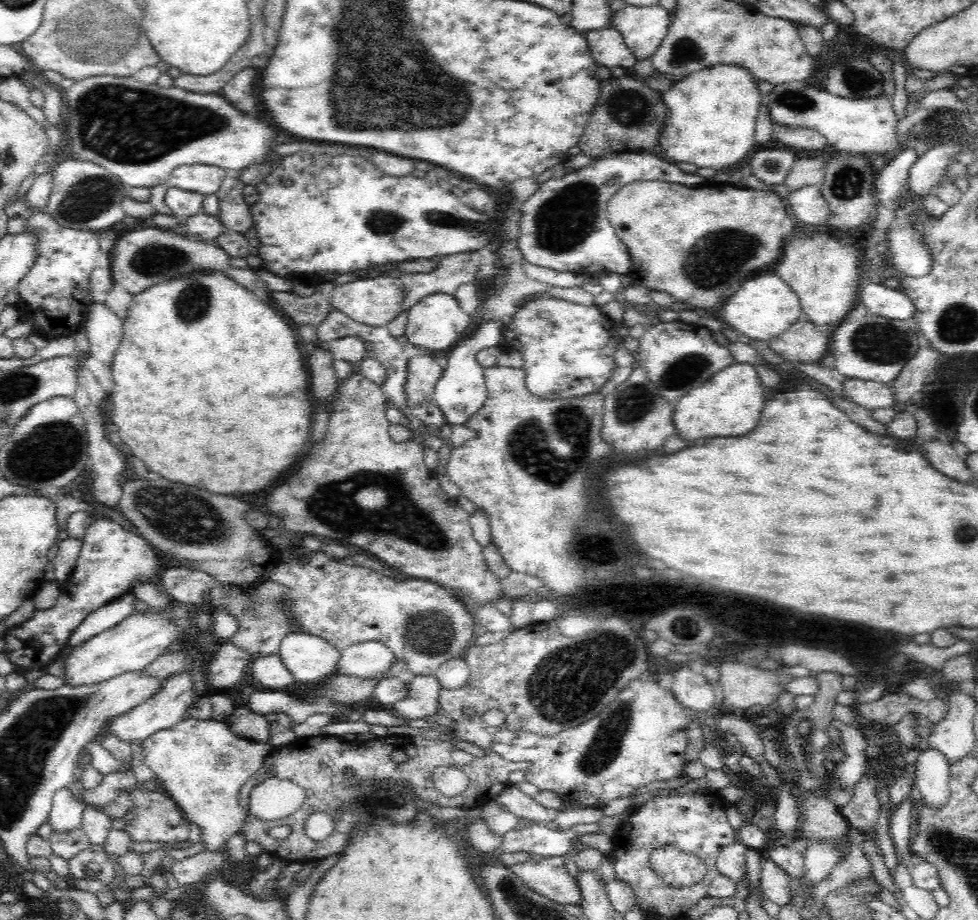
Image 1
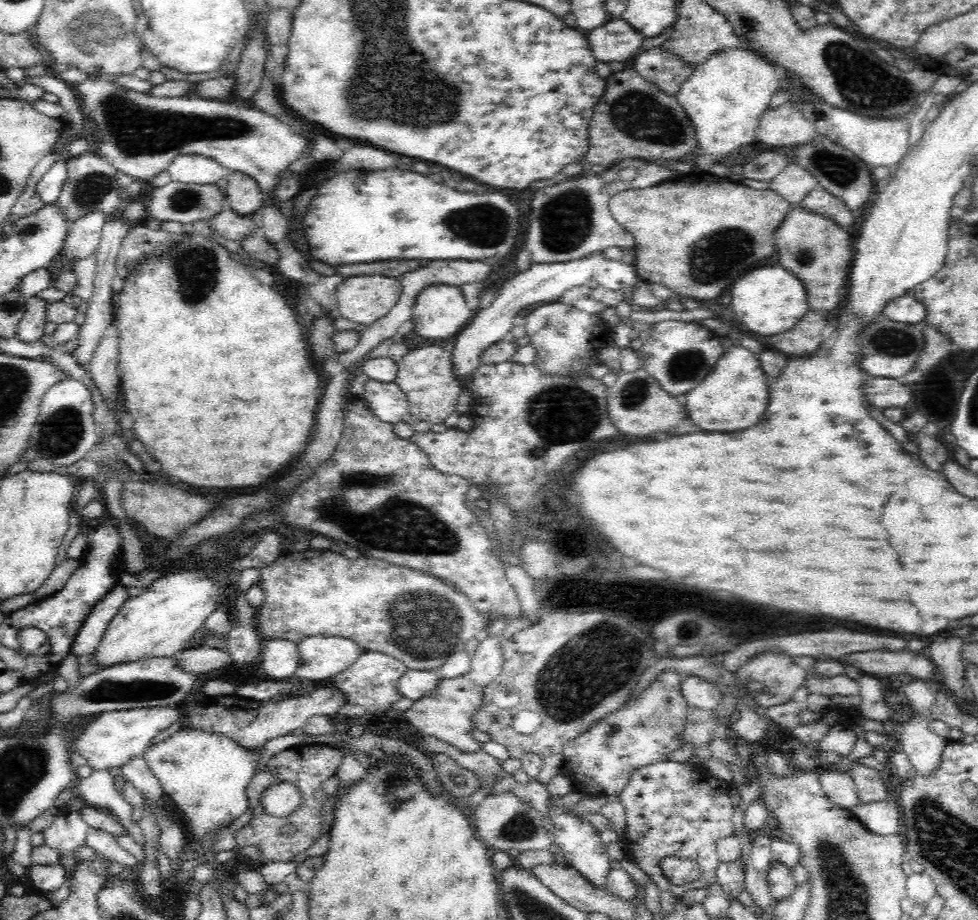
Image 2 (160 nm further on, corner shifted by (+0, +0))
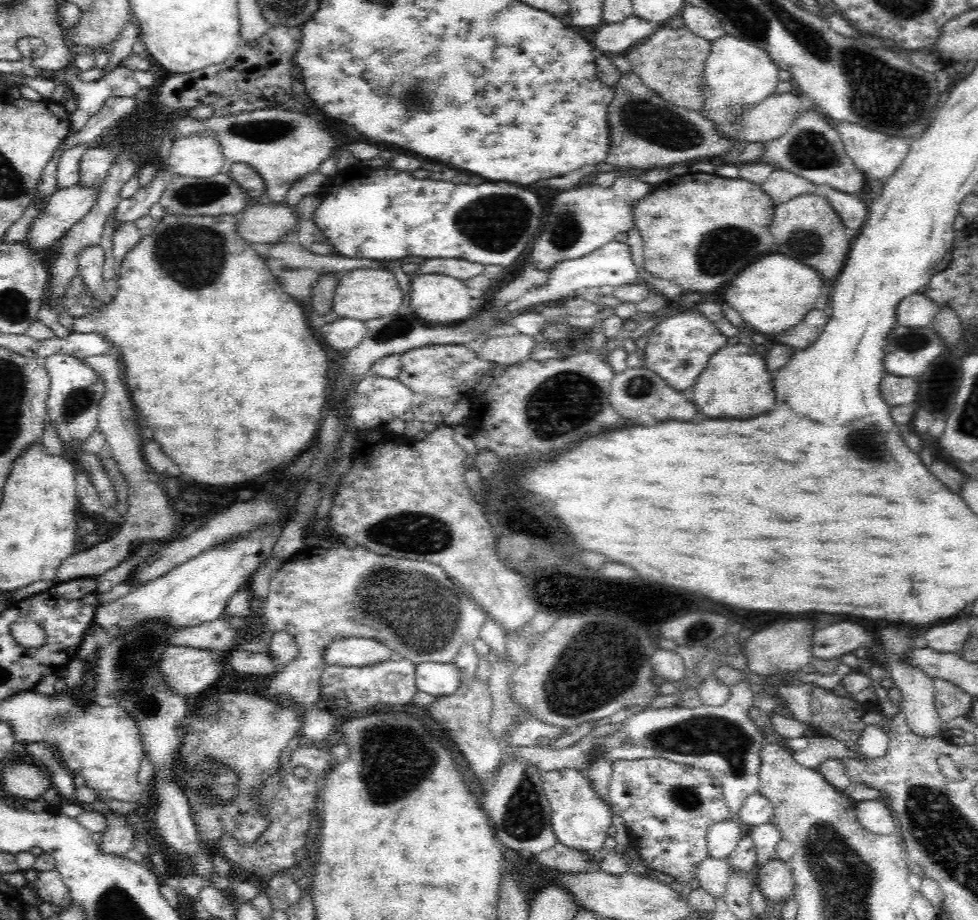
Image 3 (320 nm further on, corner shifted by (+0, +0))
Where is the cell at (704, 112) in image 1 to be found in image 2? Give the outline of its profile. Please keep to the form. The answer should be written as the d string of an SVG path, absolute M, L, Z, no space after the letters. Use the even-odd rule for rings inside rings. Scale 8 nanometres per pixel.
M729 48L711 54L682 83L676 98L696 129L698 148L694 150L694 170L708 172L719 160L744 144L756 142L756 131L770 98L778 90L781 76L774 65L750 49Z

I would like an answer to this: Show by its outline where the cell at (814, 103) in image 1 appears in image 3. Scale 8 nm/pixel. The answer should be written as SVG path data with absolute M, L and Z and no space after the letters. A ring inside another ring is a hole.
M834 122L836 131L840 133L840 139L848 157L853 160L856 169L870 181L888 181L896 170L905 162L910 153L910 147L915 140L912 136L894 136L884 134L876 130L868 130L865 126L853 122Z

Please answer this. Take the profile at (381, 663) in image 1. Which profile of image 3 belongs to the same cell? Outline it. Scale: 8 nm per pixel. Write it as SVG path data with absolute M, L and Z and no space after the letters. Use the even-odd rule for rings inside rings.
M392 658L387 662L371 666L326 666L319 680L321 694L329 700L329 704L336 704L349 711L364 711L379 705L388 707L398 704L404 706L412 703L416 687L417 666L410 660Z

